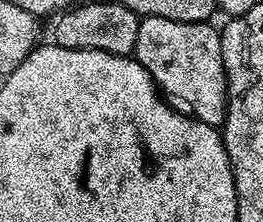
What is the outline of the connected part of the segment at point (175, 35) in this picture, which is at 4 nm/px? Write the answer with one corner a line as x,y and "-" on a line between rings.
162,16
141,18
134,57
150,72
169,106
202,124
220,128
228,111
228,81
222,64
220,30
212,25
211,21
162,20

